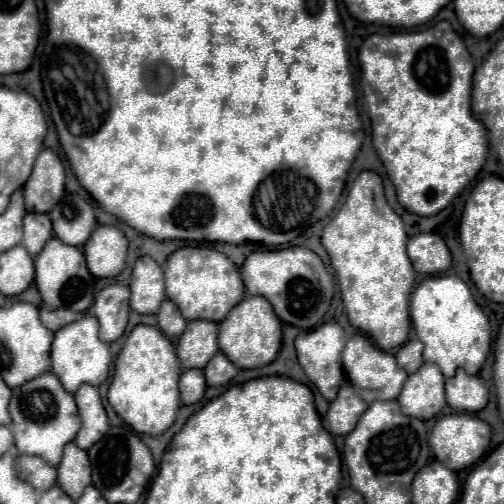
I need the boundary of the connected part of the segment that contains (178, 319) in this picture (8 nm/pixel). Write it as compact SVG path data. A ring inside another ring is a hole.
M165 300L157 312L157 320L159 320L159 328L169 336L169 338L177 338L183 334L187 322L183 320L179 308L175 308L175 304L171 304L171 300Z

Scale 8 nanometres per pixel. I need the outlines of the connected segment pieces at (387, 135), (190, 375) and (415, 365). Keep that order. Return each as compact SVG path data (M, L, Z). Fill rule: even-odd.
M443 20L443 22L437 22L435 26L417 30L417 32L397 32L397 34L389 34L389 36L373 34L363 42L363 46L359 50L359 62L361 62L361 72L363 72L361 74L361 90L365 92L367 110L369 110L369 118L371 118L371 126L373 126L373 146L375 146L391 182L397 188L399 202L409 212L419 214L419 216L431 216L431 214L441 212L443 208L447 208L451 204L453 198L463 192L471 180L475 180L485 164L485 156L487 156L487 148L489 148L485 126L479 120L475 120L471 114L471 88L473 88L473 72L475 72L471 54L467 52L463 40L457 36L457 32L451 28L451 24Z
M185 370L179 380L179 390L181 390L181 402L183 404L195 404L203 398L205 392L205 376L203 370Z
M409 340L407 344L403 344L403 346L397 350L397 364L399 364L407 374L411 374L411 372L419 370L421 364L423 364L421 352L423 352L421 340Z

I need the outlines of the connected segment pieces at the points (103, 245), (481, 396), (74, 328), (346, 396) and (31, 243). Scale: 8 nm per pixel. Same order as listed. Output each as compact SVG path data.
M97 226L85 244L87 268L97 278L113 278L125 268L127 238L115 226Z
M461 368L453 378L445 380L445 390L447 404L455 410L479 412L487 406L487 386L477 376L469 376Z
M83 316L81 320L67 324L55 332L55 340L51 348L51 362L53 362L51 372L61 380L63 388L67 388L67 392L71 394L75 394L81 384L99 386L107 380L111 352L109 352L109 344L99 340L99 324L95 324L93 316Z
M351 384L341 386L337 398L331 402L327 412L327 428L333 436L347 436L351 428L355 428L359 416L367 410L367 402L363 402Z
M25 214L23 220L23 246L37 256L43 250L43 244L53 236L51 232L51 220L47 214Z

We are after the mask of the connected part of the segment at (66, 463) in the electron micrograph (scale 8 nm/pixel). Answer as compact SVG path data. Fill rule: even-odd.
M69 442L65 452L63 452L63 460L57 468L59 476L57 476L57 484L73 498L77 500L83 490L91 484L91 464L87 458L87 452L77 448L75 442Z

